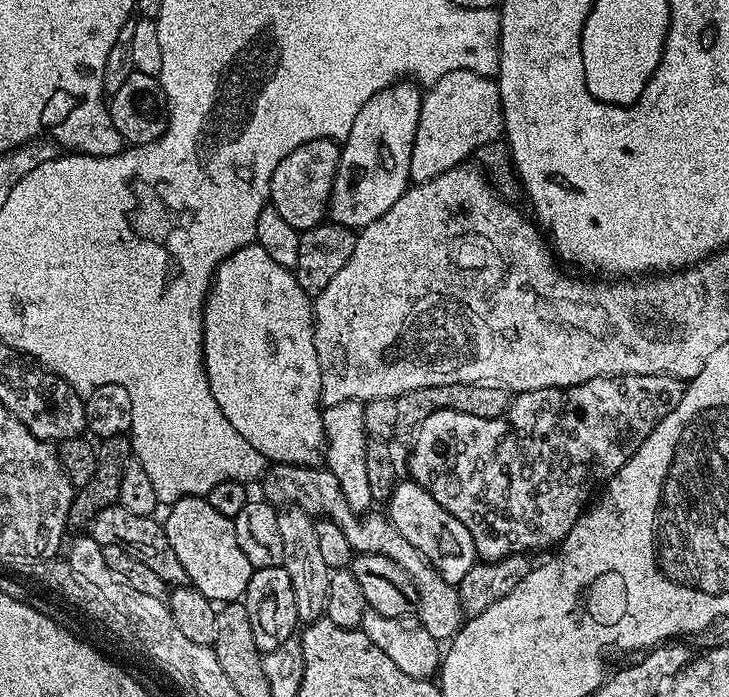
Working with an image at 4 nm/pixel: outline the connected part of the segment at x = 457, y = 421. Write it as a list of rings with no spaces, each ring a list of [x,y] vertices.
[[[599,376],[590,382],[582,382],[578,386],[569,388],[547,388],[546,390],[521,392],[509,403],[508,409],[501,416],[495,416],[489,420],[443,408],[430,414],[430,418],[426,418],[426,422],[422,422],[422,426],[416,431],[411,441],[411,444],[413,443],[412,453],[408,456],[407,475],[422,485],[432,495],[434,502],[438,502],[438,506],[454,514],[454,518],[458,518],[458,522],[462,522],[462,526],[470,530],[470,538],[476,547],[476,555],[481,561],[501,560],[517,554],[532,554],[535,548],[549,547],[548,549],[551,549],[559,545],[565,534],[572,529],[574,522],[593,499],[597,489],[636,453],[638,446],[642,446],[642,442],[646,442],[654,426],[662,422],[662,418],[666,418],[666,414],[670,414],[670,410],[674,410],[678,402],[682,402],[685,387],[685,381],[676,380],[673,376]]]

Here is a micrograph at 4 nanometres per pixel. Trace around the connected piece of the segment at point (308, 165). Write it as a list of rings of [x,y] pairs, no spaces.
[[[311,140],[298,146],[298,150],[290,150],[290,154],[278,162],[278,170],[274,170],[268,191],[270,206],[278,210],[290,226],[299,230],[313,228],[325,219],[332,183],[341,166],[342,148],[334,140]]]

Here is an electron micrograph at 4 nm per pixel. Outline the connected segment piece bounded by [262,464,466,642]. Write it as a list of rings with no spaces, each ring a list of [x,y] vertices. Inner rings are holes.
[[[272,464],[262,477],[264,484],[263,499],[273,506],[295,506],[308,513],[313,518],[333,520],[340,527],[342,534],[350,541],[353,553],[377,552],[390,562],[394,562],[412,580],[416,587],[418,603],[414,608],[414,615],[422,626],[434,637],[437,642],[451,641],[460,630],[466,617],[460,608],[460,593],[457,585],[447,584],[438,574],[438,570],[425,558],[398,530],[388,521],[387,515],[376,513],[376,510],[367,514],[356,513],[350,510],[346,498],[342,498],[342,490],[338,486],[338,478],[324,466],[301,466],[298,464]]]

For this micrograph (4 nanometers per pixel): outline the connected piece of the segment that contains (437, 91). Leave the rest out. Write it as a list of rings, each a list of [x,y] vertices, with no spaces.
[[[454,70],[450,74],[442,74],[438,82],[434,82],[423,93],[418,114],[418,130],[414,134],[412,153],[410,154],[409,181],[412,184],[424,184],[430,178],[442,174],[446,170],[463,165],[464,160],[471,157],[486,142],[501,139],[504,130],[504,111],[500,101],[499,83],[491,76],[474,74],[474,70]]]

